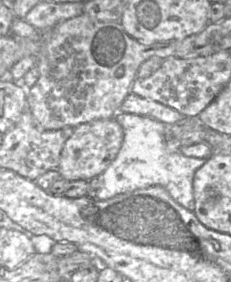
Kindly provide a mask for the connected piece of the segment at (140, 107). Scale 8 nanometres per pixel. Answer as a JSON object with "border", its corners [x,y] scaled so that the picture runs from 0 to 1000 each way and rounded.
{"border":[[[563,330],[537,351],[515,397],[649,415],[719,443],[745,443],[797,415],[784,401],[736,379],[576,330]]]}

